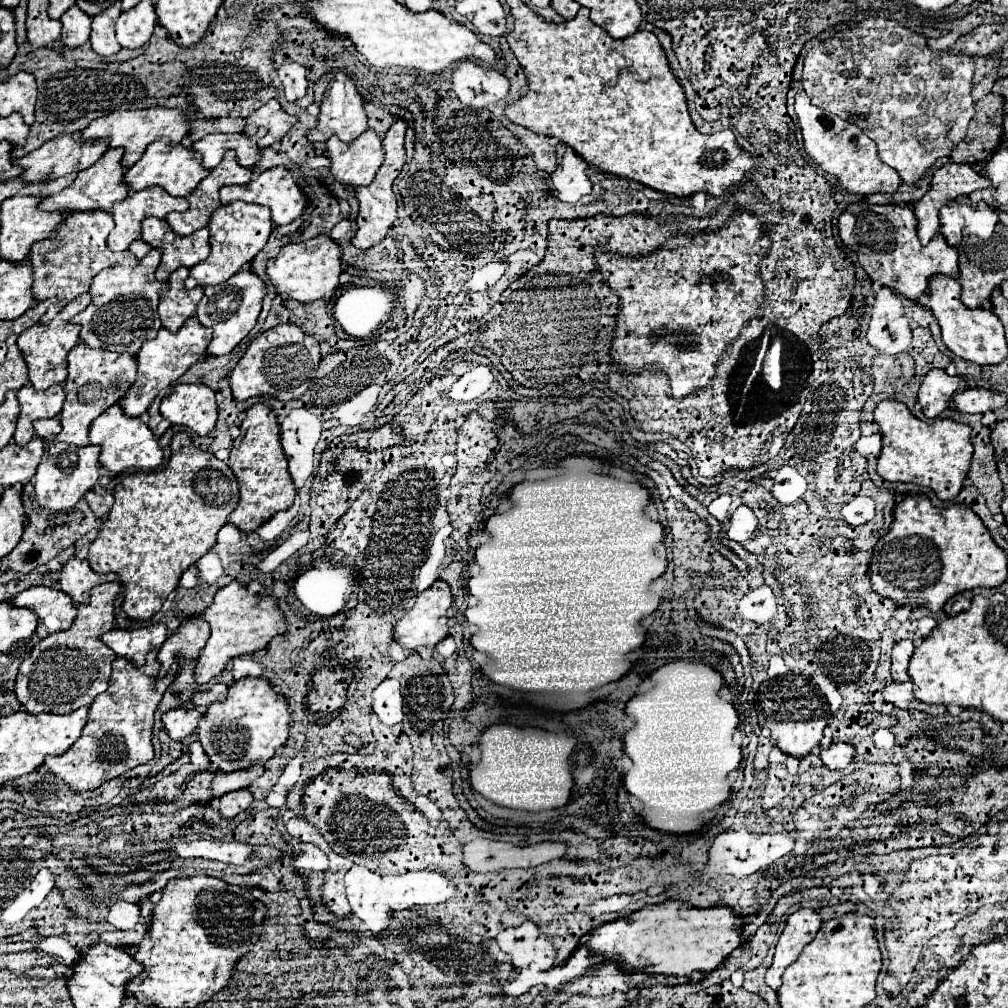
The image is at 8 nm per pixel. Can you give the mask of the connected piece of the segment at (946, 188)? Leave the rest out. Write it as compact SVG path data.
M944 164L932 178L930 190L914 204L914 214L918 218L918 238L924 242L924 246L936 236L940 230L938 212L940 208L958 198L968 196L974 190L988 188L990 182L982 174L978 174L968 164Z

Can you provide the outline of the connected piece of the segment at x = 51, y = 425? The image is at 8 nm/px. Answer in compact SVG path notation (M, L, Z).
M56 418L38 420L38 422L34 424L34 432L36 432L36 436L40 436L40 438L48 438L48 434L58 434L58 432L56 432Z

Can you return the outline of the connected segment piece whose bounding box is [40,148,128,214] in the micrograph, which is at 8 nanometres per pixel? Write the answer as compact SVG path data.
M110 148L106 150L106 154L96 162L92 164L88 170L82 170L78 172L76 180L64 188L62 192L54 194L54 196L48 196L40 202L40 210L56 210L60 214L70 214L70 212L84 212L84 210L104 210L104 212L110 212L114 208L116 202L124 200L128 196L128 186L124 186L124 182L120 182L122 174L124 174L124 168L120 166L120 160L122 160L122 154L124 150L120 148Z

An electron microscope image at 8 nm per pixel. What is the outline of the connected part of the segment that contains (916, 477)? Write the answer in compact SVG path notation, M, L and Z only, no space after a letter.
M896 400L880 402L874 410L874 420L882 430L882 452L878 456L880 478L932 488L940 500L954 500L960 494L972 460L968 424L958 424L948 418L924 422Z

